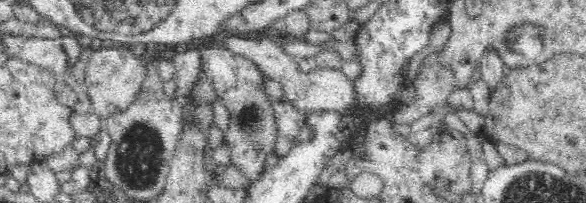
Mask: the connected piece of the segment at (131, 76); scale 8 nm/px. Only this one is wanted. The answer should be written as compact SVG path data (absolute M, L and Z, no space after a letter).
M93 36L89 46L93 52L86 64L85 83L95 115L105 120L109 116L125 111L140 94L143 82L147 77L147 65L143 65L139 58L130 53L128 44L125 42L120 42L120 51L112 51L109 48L101 49L101 47L102 41L97 36Z

